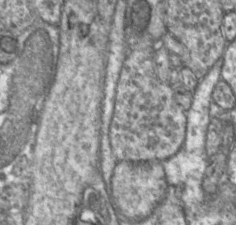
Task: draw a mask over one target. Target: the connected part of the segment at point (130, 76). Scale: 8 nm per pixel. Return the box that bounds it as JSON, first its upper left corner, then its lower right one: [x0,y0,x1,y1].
[109,42,186,161]

